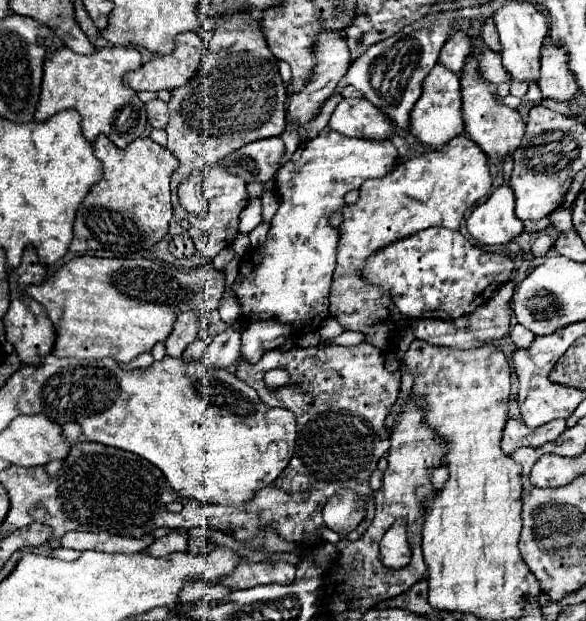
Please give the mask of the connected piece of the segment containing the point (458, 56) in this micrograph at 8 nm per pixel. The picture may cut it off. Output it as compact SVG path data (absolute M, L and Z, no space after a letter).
M456 30L448 38L448 42L444 44L444 48L440 52L440 62L446 68L450 68L452 72L460 74L460 70L462 70L466 58L468 58L468 54L470 54L470 48L472 48L472 38L466 32Z

